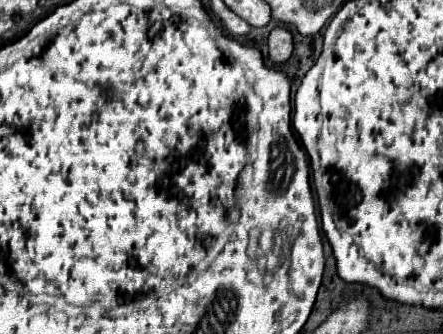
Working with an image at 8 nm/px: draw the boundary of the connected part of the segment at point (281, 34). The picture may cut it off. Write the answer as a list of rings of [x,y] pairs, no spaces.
[[[275,27],[269,33],[269,57],[273,63],[283,63],[291,57],[293,37],[285,27]]]

